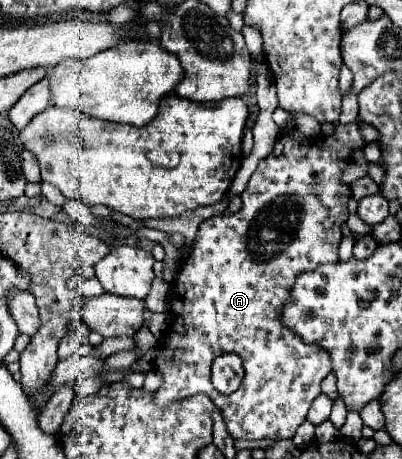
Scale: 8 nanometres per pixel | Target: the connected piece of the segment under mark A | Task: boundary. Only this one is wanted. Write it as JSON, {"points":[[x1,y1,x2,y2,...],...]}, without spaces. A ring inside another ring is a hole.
{"points":[[351,122,351,124,339,124,335,136,331,138,323,138,323,136,305,136,301,132,293,132,293,134,281,134,275,142,275,148,271,150,271,154,261,160,257,164,257,170,253,172,251,180,249,180,249,188,241,194,243,198,243,208,237,214,231,216,213,216,209,220,205,220,199,226,199,232,195,236,195,248,193,252,181,262,181,270,179,270,179,282,171,288,173,296,171,296,171,314,173,314,173,322,177,322,177,326,171,328,171,332,165,336,165,340,161,342,161,356,155,364,155,368,163,374,163,386,157,390,155,396,155,404,157,406,167,406,179,398,187,398,191,394,199,394,205,392,215,406,221,408,227,430,233,438,243,438,243,440,283,440,283,438,293,438,297,426,305,420,307,410,311,406,311,402,321,394,321,382,323,378,331,372,331,360,327,358,327,354,323,354,323,350,319,350,319,346,307,346,303,342,299,342,299,338,295,338,295,334,291,334,289,330,283,330,283,324,279,322,279,318,275,318,275,314,279,314,279,302,283,302,283,298,287,298,287,286,291,286,291,282,295,282,295,274,299,274,299,270,307,270,307,266,319,266,321,262,335,262,335,258,339,258,339,240,341,240,341,224,347,220,349,210,347,210,347,202,351,198,351,188,349,184,343,182,341,174,347,168,347,164,351,162,351,154,355,150,361,150,367,142,361,136,359,124],[221,354,237,354,243,360,243,382,239,386,239,390,235,390,233,394,225,396,219,394,209,378,211,372,211,362,221,356]]}

